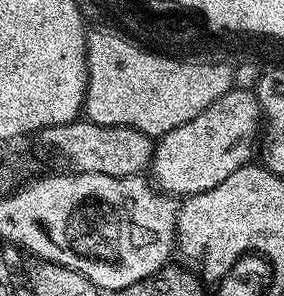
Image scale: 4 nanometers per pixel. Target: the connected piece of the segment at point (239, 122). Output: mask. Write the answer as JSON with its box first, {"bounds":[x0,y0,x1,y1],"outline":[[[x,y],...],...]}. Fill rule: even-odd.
{"bounds":[151,90,261,197],"outline":[[[230,90],[218,97],[210,109],[202,109],[198,117],[186,121],[186,125],[178,125],[178,129],[170,129],[170,133],[155,140],[151,178],[159,190],[173,197],[206,193],[214,189],[214,185],[222,185],[222,181],[226,181],[226,177],[239,167],[247,167],[253,162],[252,154],[255,151],[257,154],[261,135],[260,102],[255,94]]]}

